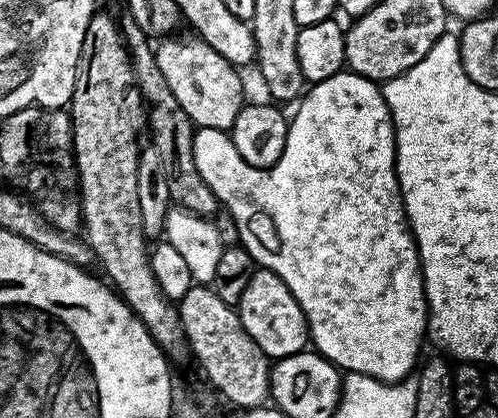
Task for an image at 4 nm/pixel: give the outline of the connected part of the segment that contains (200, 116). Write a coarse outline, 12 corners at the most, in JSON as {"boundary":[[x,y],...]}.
{"boundary":[[196,37],[157,63],[197,127],[232,132],[246,106],[234,64]]}

